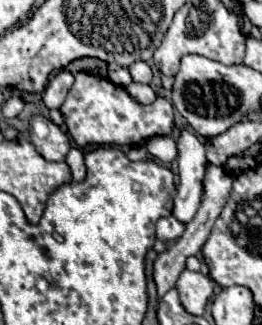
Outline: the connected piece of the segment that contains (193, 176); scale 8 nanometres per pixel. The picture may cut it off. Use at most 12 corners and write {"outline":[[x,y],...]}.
{"outline":[[181,132],[173,216],[189,224],[201,204],[205,146]]}

